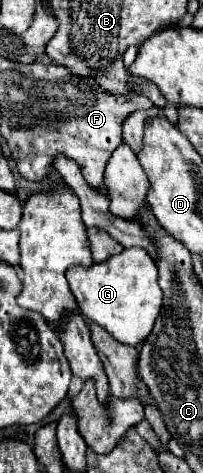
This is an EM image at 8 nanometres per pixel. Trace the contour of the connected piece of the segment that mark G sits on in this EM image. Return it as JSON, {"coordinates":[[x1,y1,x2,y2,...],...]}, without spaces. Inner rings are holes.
{"coordinates":[[126,248,106,262,96,262,92,266,72,266,66,272,66,278,82,314,102,326,118,342,138,346,150,334,162,308,162,290,156,280,156,264,146,250]]}

